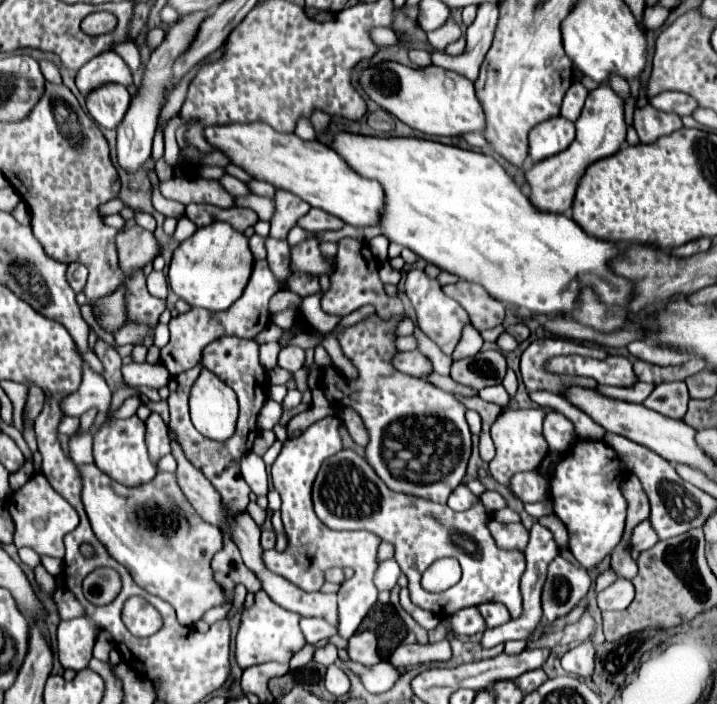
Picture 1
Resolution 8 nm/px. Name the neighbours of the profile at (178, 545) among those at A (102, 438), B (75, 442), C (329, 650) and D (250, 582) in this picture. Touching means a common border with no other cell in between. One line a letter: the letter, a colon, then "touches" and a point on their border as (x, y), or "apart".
A: touches (118, 481)
B: touches (84, 463)
C: apart
D: touches (212, 568)

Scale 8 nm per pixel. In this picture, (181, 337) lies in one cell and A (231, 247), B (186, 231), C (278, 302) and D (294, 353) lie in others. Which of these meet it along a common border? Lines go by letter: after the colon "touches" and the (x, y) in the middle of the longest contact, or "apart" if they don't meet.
A: touches (234, 301)
B: apart
C: touches (268, 303)
D: apart

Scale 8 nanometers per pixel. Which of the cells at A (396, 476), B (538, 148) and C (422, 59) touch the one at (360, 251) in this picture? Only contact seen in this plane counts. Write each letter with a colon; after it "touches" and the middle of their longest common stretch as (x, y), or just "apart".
A: touches (389, 317)
B: apart
C: apart

